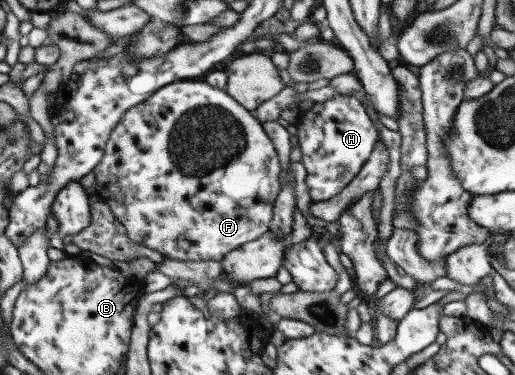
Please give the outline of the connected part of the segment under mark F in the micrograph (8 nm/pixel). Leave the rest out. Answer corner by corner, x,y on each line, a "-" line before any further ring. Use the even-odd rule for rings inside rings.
179,80
176,83
165,85
152,97
129,109
119,124
113,129
105,147
105,153
94,167
96,176
95,194
100,201
105,202
117,220
125,226
127,236
131,240
146,245
163,254
165,259
175,259
184,262
213,260
221,262
227,253
239,249
248,241
259,239
269,232
272,219
273,205
282,189
284,174
281,170
281,161
269,136
251,111
240,105
235,98
228,95
225,90
216,89
205,81

